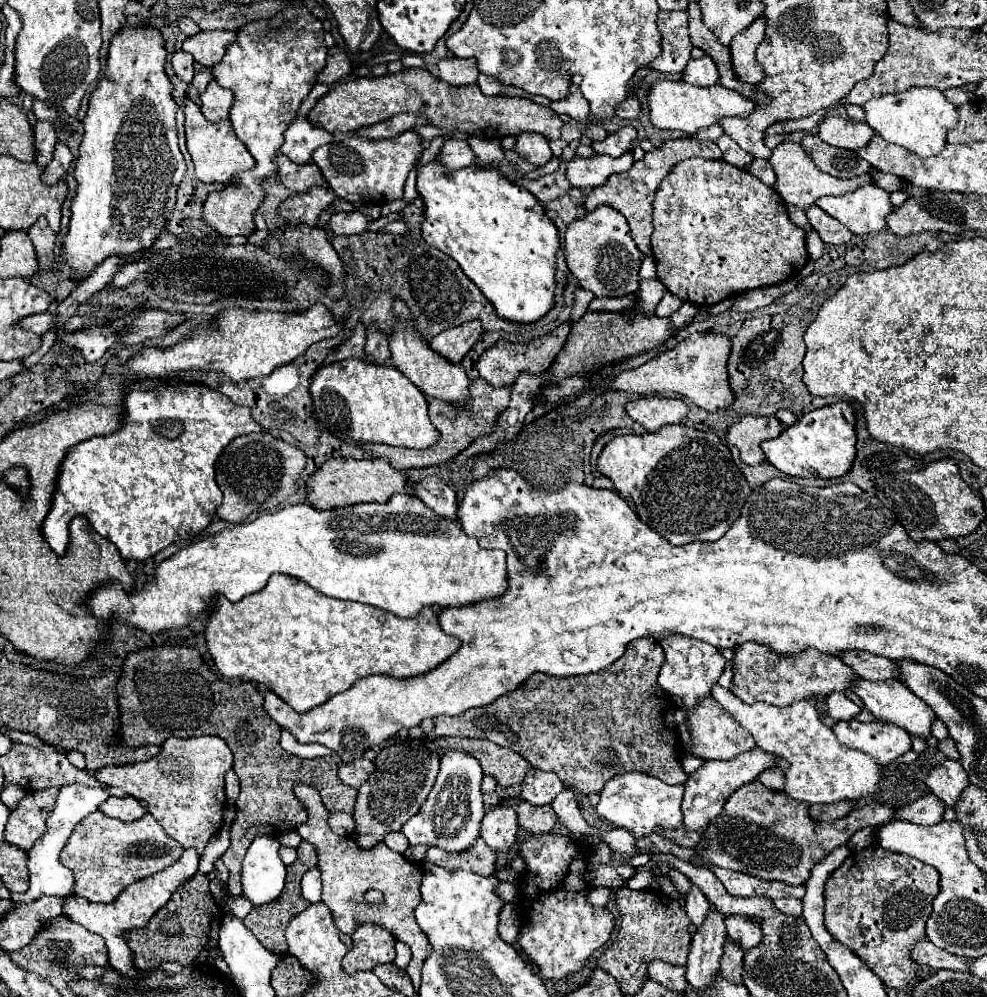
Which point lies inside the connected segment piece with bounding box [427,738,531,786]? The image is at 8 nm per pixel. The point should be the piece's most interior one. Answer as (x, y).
(508, 768)

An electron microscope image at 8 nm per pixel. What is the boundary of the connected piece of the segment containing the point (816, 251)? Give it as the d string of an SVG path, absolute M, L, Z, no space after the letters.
M807 228L807 250L809 250L811 260L819 260L825 250L825 244L821 242L819 234L813 228Z

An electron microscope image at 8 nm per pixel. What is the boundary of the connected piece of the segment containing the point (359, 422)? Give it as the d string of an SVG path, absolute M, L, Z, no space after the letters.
M359 358L325 364L311 376L309 394L317 422L343 442L429 448L439 440L427 416L425 396L393 366L377 366Z

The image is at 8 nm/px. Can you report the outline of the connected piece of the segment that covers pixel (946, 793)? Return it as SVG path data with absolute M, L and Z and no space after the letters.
M943 760L925 776L927 788L941 798L949 808L959 800L961 792L969 786L967 774L955 760Z

